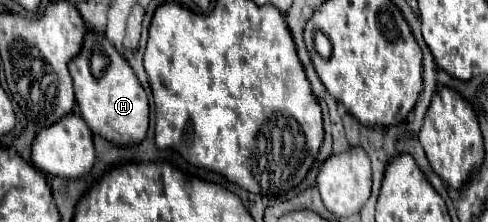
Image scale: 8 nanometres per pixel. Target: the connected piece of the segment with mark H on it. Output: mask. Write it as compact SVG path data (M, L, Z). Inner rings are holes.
M87 29L79 55L69 61L75 99L83 119L95 135L117 145L139 143L149 129L149 99L125 57L111 45L105 33Z

